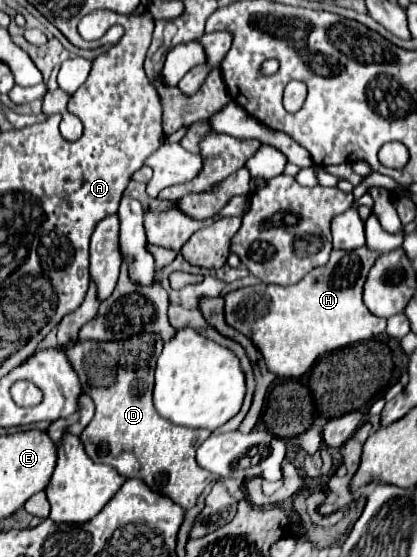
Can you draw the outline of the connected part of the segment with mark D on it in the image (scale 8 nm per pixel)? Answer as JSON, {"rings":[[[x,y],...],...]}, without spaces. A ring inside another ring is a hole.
{"rings":[[[140,334],[126,342],[76,342],[66,350],[66,358],[72,368],[78,370],[80,380],[84,374],[84,384],[90,398],[96,404],[96,414],[92,422],[80,434],[80,440],[86,448],[86,454],[100,464],[110,464],[124,478],[138,478],[154,492],[178,502],[184,510],[196,506],[198,496],[210,484],[210,472],[196,464],[196,448],[210,436],[208,430],[192,430],[184,426],[174,426],[158,416],[152,404],[152,388],[154,388],[154,366],[162,352],[162,340],[154,334]]]}

